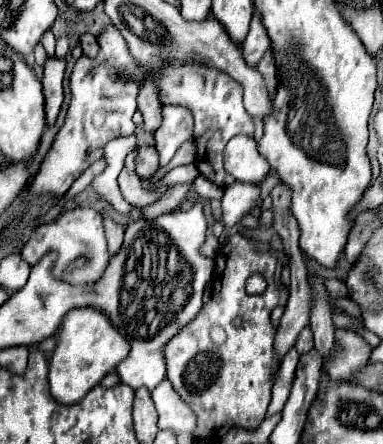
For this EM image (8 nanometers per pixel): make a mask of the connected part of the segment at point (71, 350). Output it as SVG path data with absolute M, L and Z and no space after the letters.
M73 308L61 322L57 332L57 346L49 360L49 388L57 402L79 402L87 390L97 386L105 374L113 372L117 364L129 354L129 344L119 336L111 320L97 308Z

